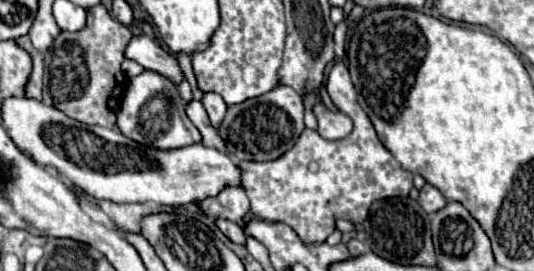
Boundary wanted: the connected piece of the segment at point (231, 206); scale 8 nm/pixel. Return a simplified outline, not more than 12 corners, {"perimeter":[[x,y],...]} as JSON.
{"perimeter":[[226,186],[218,196],[200,200],[206,216],[240,226],[250,210],[242,186]]}

